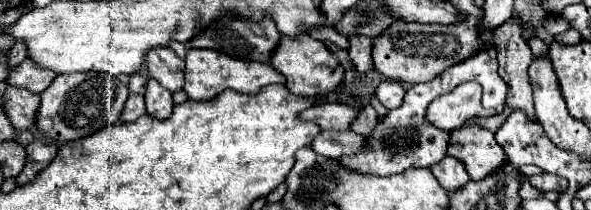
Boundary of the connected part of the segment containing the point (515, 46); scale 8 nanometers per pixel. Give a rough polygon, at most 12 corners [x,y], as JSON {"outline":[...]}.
{"outline":[[523,23],[497,27],[499,75],[509,91],[505,105],[537,121],[527,77],[533,53]]}

